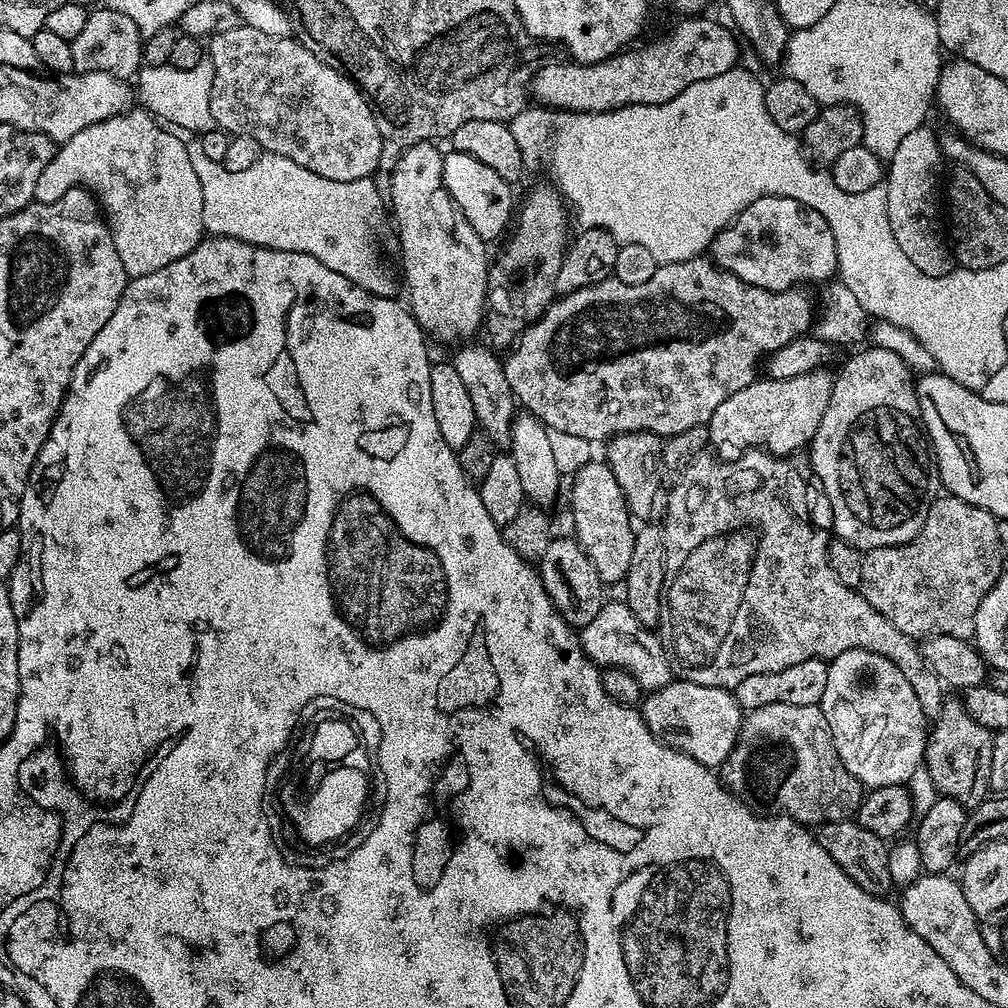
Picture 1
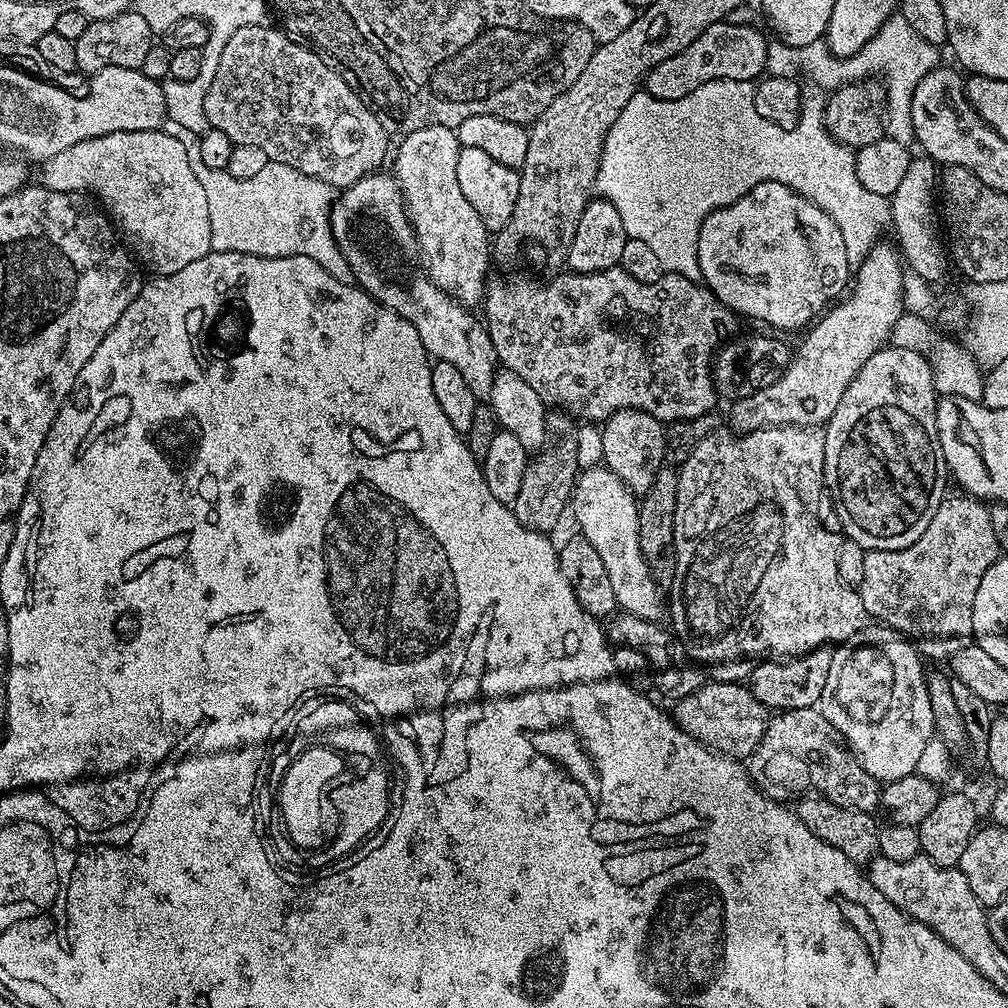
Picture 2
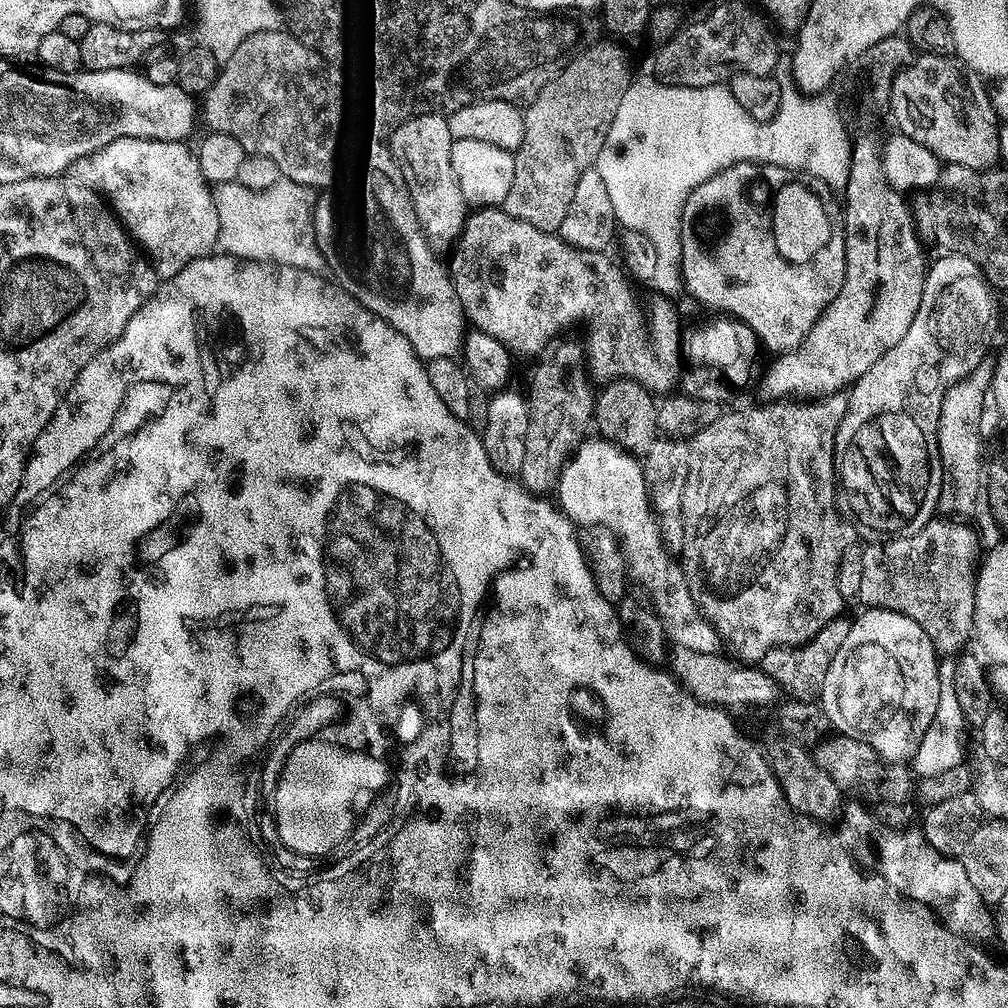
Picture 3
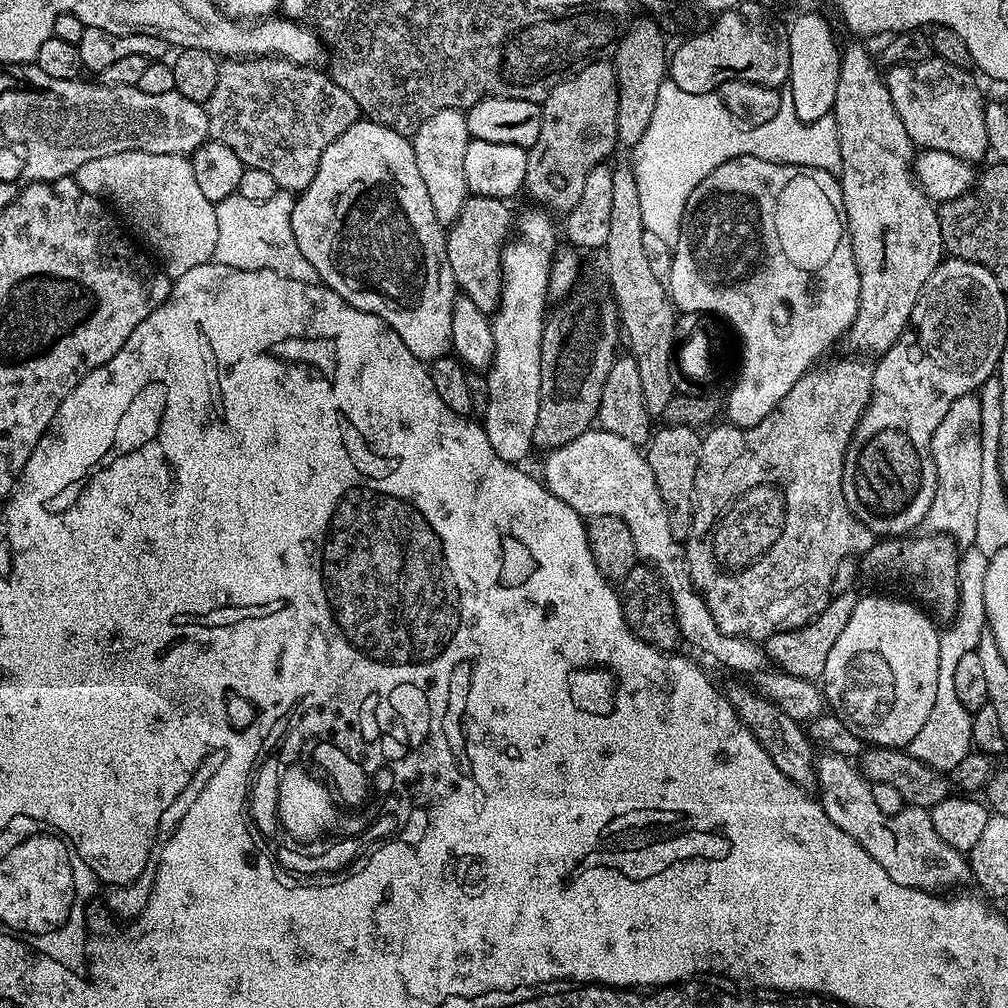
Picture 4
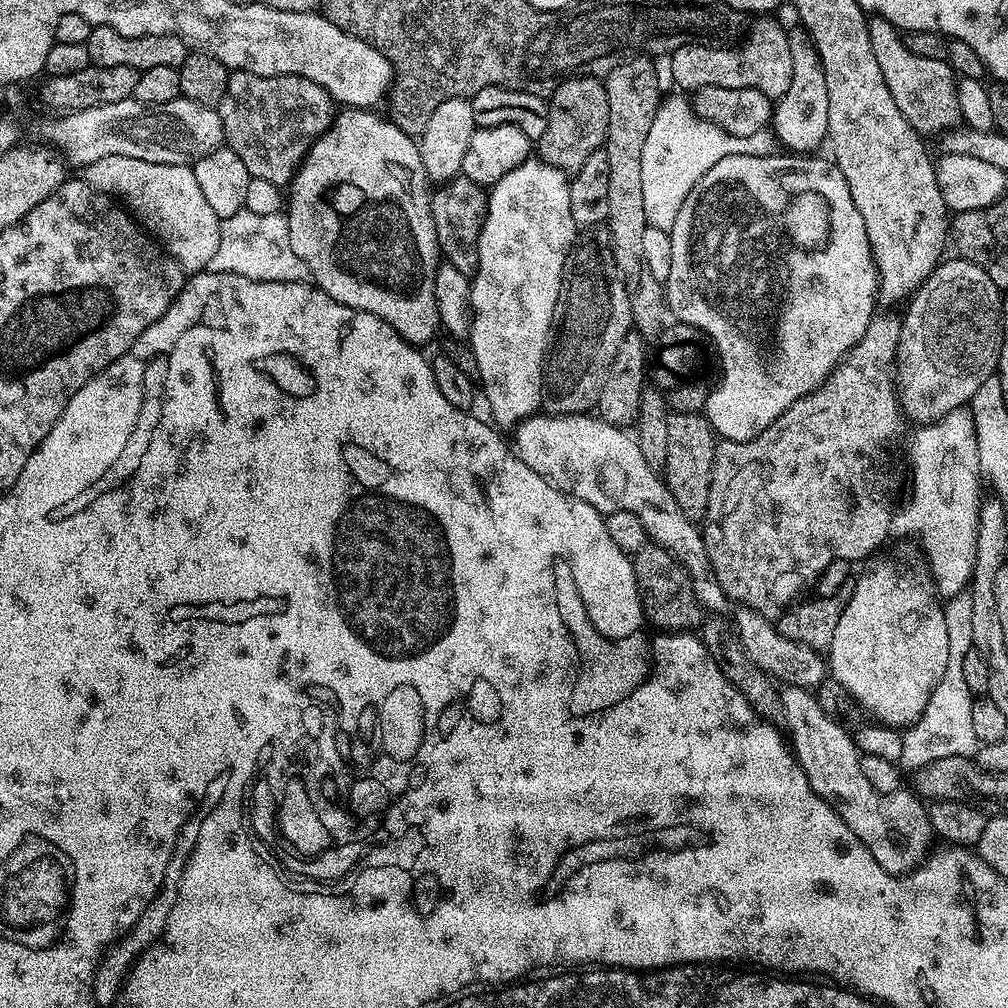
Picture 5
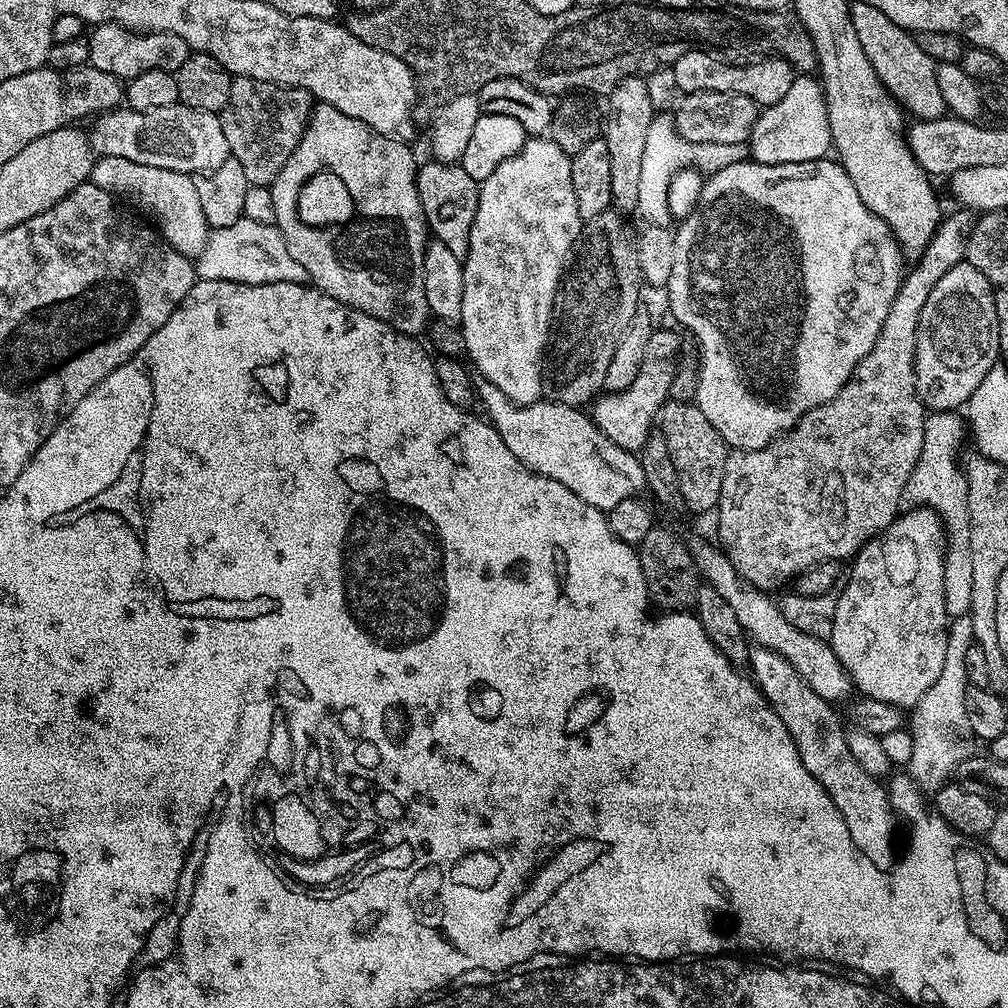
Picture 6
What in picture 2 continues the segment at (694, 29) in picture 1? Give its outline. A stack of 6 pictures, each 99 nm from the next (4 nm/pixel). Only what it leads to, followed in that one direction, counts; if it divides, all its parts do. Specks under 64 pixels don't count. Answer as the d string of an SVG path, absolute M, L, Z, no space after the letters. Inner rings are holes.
M721 22L711 24L686 50L666 58L666 62L658 62L644 77L642 84L648 93L659 100L677 100L686 98L698 86L706 86L706 82L715 80L750 80L765 75L769 67L767 62L767 46L769 37L763 36L756 28L748 24L732 24Z

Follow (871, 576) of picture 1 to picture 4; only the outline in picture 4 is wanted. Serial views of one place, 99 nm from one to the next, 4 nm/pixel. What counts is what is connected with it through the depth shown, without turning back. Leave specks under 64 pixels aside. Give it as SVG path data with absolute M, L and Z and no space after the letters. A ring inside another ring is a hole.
M921 534L911 538L880 538L873 543L869 552L863 553L862 568L872 572L876 564L893 568L904 579L904 584L913 592L911 595L937 621L950 622L956 617L959 608L959 560L961 553L958 545L947 534ZM913 539L913 540L912 540ZM916 596L917 597L916 597ZM920 600L921 601L920 601ZM944 620L944 621L943 621Z

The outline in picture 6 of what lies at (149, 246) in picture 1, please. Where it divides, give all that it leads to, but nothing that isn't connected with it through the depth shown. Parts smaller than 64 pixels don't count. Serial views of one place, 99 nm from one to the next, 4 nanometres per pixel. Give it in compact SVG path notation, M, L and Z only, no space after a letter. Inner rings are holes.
M97 155L92 162L90 183L106 190L111 196L125 196L129 205L137 204L145 208L153 216L151 219L156 231L183 256L195 258L202 254L210 229L206 214L202 214L202 202L198 202L198 190L194 190L194 182L189 173L162 170L158 166L142 166L142 162L130 162L130 158Z

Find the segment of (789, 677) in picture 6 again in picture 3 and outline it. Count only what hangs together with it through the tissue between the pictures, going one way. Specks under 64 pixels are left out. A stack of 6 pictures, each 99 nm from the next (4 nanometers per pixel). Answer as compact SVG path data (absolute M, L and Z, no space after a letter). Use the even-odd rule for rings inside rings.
M860 802L845 803L840 826L838 839L861 868L875 870L881 878L890 882L890 886L894 886L894 890L909 900L922 902L962 939L980 946L987 945L987 940L997 939L993 909L982 902L959 859L938 854L938 850L926 842L923 831L889 832L887 828L880 827L880 821Z

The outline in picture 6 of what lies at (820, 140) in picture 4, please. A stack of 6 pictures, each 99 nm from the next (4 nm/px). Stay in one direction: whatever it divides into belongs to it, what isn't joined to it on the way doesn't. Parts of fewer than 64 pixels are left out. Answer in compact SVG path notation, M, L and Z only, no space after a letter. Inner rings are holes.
M656 114L650 122L649 134L646 137L646 150L643 151L642 174L639 176L639 191L635 215L644 219L645 225L667 225L673 219L668 209L668 191L670 182L678 172L691 166L697 170L715 170L725 168L745 159L744 144L692 144L676 132L671 115Z

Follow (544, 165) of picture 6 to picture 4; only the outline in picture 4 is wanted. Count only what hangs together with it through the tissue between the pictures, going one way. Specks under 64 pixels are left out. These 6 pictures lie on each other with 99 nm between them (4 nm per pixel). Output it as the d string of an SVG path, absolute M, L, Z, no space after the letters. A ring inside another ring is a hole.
M532 206L529 212L524 212L521 216L519 213L518 231L502 249L500 269L504 275L504 285L500 287L500 302L491 317L494 358L492 367L486 372L489 405L482 423L486 438L490 438L490 446L494 446L494 454L514 465L524 462L520 460L527 458L528 451L533 451L536 438L542 390L542 334L546 313L550 308L548 283L552 262L558 251L558 224L551 218L553 219L540 206Z

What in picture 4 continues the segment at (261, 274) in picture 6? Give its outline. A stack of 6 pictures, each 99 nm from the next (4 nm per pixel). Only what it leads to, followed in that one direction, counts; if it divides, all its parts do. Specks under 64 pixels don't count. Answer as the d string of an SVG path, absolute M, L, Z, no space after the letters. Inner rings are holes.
M277 190L274 198L266 198L266 202L250 202L250 198L242 198L238 194L226 198L216 205L218 218L218 246L214 246L212 260L222 266L234 266L238 270L274 270L286 278L294 278L298 282L317 283L316 271L310 262L302 256L298 242L292 229L293 193Z

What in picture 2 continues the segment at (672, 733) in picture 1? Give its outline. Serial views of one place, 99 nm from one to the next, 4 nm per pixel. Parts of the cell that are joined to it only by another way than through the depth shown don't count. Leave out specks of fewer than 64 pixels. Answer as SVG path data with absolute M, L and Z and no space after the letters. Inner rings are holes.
M705 682L686 698L675 701L676 725L721 756L747 758L758 746L762 734L768 728L769 709L740 682Z

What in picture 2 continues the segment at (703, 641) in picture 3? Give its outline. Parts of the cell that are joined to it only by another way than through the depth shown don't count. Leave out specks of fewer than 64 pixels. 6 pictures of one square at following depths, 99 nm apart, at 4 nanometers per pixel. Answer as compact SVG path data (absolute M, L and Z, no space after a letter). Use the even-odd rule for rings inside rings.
M597 466L595 468L585 468L577 475L576 487L572 489L570 497L570 516L576 519L579 535L598 550L602 558L602 566L606 566L606 575L610 577L610 586L614 586L614 598L617 605L627 615L637 616L643 620L653 622L663 621L666 616L666 596L660 593L661 585L652 577L650 566L642 554L642 546L638 538L638 507L637 497L624 485L620 479L614 475L609 468Z

